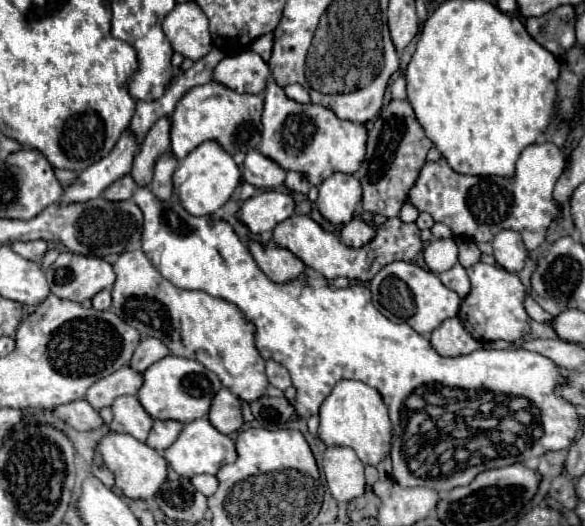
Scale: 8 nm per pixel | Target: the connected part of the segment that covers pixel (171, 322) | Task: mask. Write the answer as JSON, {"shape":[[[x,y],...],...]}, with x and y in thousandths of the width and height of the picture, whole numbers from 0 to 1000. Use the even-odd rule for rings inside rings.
{"shape":[[[241,473],[207,481],[193,511],[200,534],[193,542],[190,587],[200,603],[231,622],[244,641],[275,644],[292,675],[333,683],[350,694],[402,755],[429,766],[453,751],[460,724],[453,717],[453,686],[436,663],[436,625],[398,576],[361,565],[350,553],[299,546],[275,527]]]}

